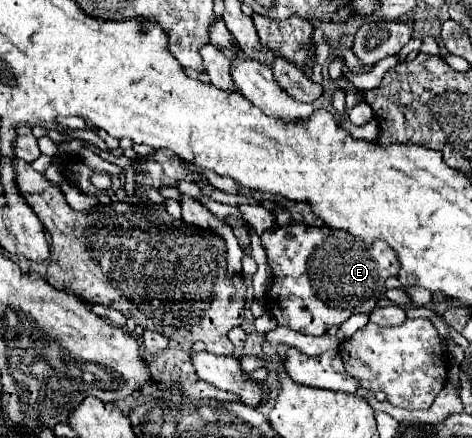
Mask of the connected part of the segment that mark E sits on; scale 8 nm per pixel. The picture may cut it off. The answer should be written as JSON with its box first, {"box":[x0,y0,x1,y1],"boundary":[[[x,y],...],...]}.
{"box":[260,222,400,336],"boundary":[[[292,222],[276,230],[266,230],[260,236],[260,240],[274,272],[272,288],[266,294],[270,312],[274,314],[278,326],[288,326],[300,334],[322,336],[330,326],[342,324],[352,314],[358,312],[370,314],[376,308],[378,300],[386,294],[384,282],[390,276],[396,276],[400,270],[394,250],[390,248],[376,250],[376,244],[366,246],[360,238],[350,238],[350,234],[346,234],[344,230],[330,230],[328,226],[318,228],[302,222]]]}

